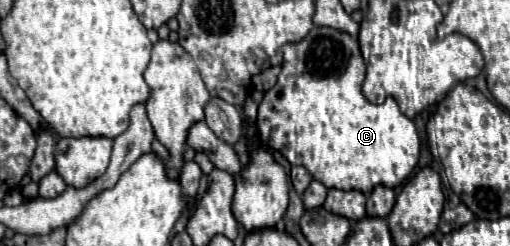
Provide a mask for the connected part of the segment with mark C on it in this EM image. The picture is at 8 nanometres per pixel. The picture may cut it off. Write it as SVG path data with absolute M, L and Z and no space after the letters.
M313 26L301 42L285 44L283 56L285 60L279 80L269 92L265 92L263 104L259 104L257 130L261 142L279 150L291 164L305 166L311 176L327 184L327 188L361 190L369 194L375 184L387 184L389 188L401 186L417 166L419 134L413 120L399 110L391 96L383 104L371 104L363 96L361 82L365 78L365 62L357 38L335 28Z

